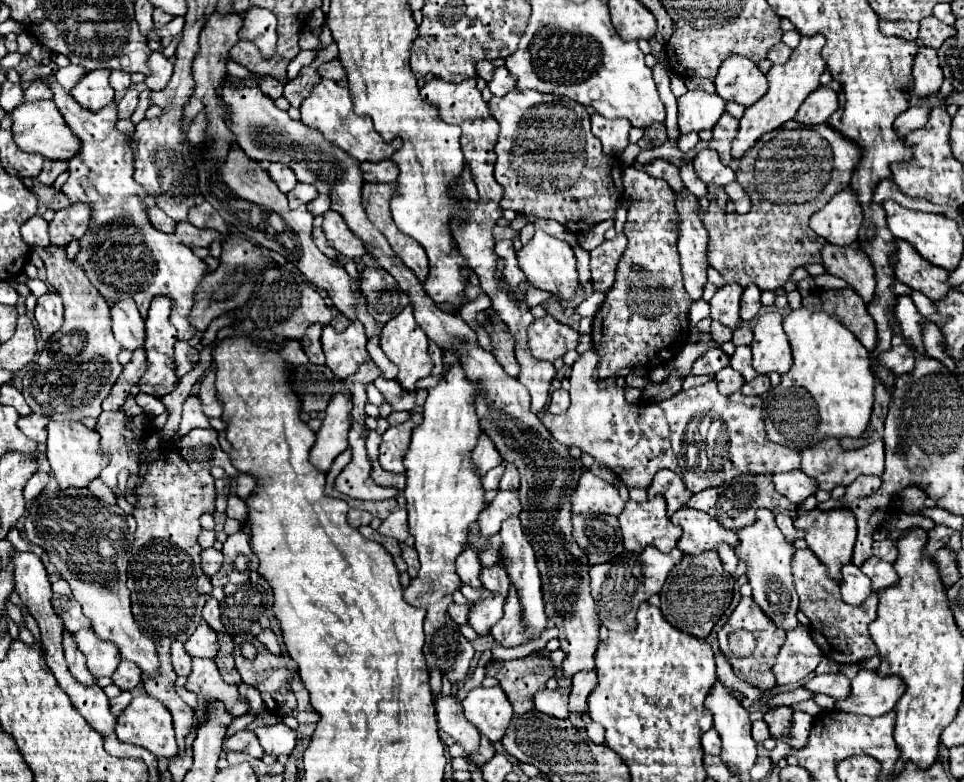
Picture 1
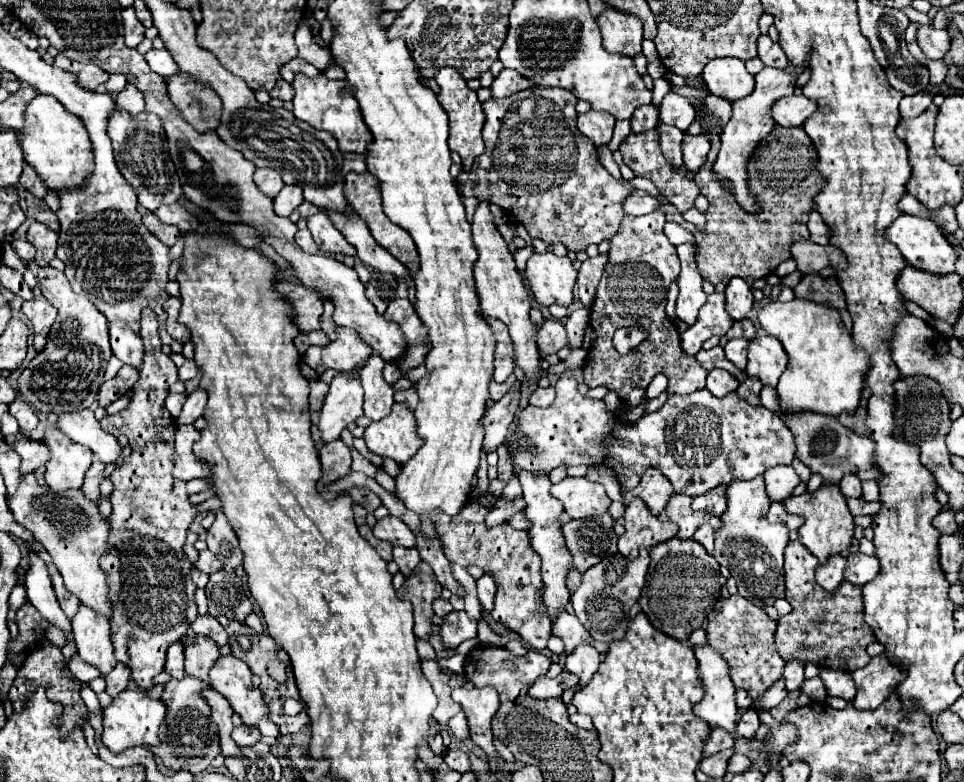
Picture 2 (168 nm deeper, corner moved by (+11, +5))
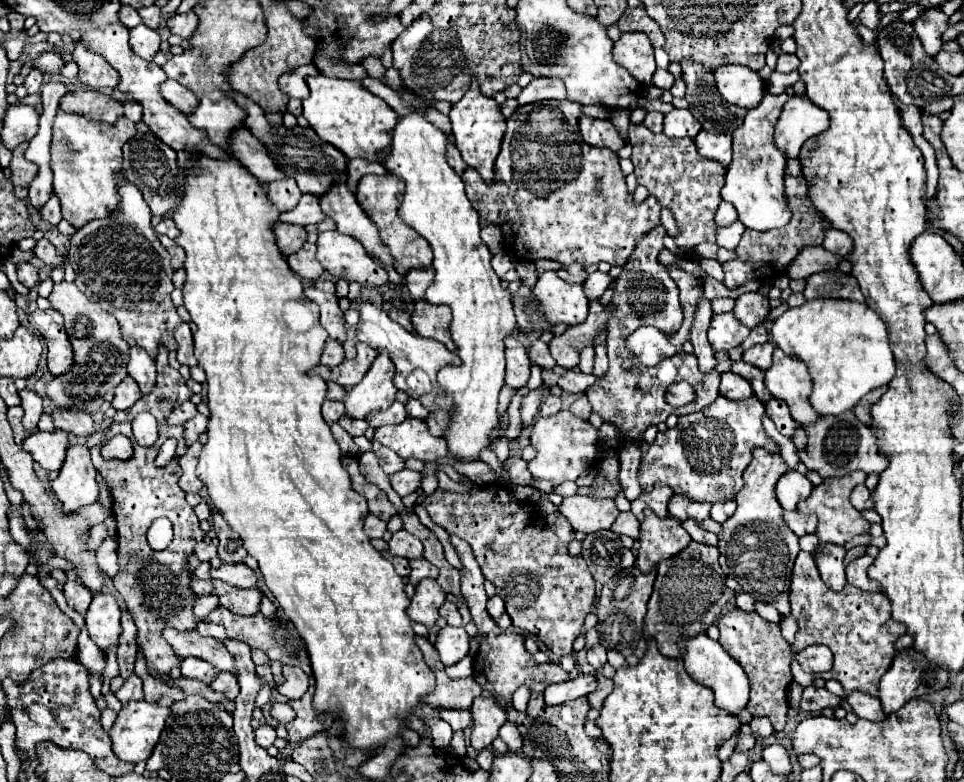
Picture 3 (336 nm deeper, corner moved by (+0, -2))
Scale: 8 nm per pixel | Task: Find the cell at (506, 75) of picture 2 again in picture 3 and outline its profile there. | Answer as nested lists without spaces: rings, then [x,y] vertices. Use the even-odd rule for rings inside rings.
[[[534,78],[516,98],[520,106],[534,104],[540,100],[566,100],[566,88],[556,78]]]

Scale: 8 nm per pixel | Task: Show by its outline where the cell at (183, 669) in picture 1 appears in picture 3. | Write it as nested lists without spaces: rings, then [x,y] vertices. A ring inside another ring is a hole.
[[[184,658],[180,670],[182,670],[184,678],[196,678],[196,680],[206,682],[206,684],[210,684],[212,676],[216,674],[216,670],[208,662],[204,662],[200,658]]]

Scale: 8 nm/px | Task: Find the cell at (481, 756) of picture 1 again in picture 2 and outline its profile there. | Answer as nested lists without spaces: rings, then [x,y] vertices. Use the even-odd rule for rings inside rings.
[[[457,713],[455,717],[449,719],[447,727],[451,729],[451,733],[457,737],[457,739],[467,739],[469,737],[469,727],[467,727],[467,719],[465,719],[465,713]]]

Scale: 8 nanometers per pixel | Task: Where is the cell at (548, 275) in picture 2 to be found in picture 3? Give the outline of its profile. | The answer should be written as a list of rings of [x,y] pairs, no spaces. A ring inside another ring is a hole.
[[[558,270],[544,272],[532,290],[538,312],[550,322],[566,322],[570,326],[582,324],[588,316],[588,298],[584,294],[584,284],[570,284],[558,276]]]

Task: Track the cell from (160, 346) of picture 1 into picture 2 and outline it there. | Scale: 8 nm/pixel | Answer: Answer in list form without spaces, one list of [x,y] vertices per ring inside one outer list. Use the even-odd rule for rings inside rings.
[[[149,309],[141,315],[141,339],[145,343],[145,363],[139,367],[141,373],[131,401],[127,409],[101,419],[101,427],[107,433],[115,437],[125,435],[131,447],[131,455],[109,477],[115,487],[111,495],[113,513],[109,517],[109,553],[101,557],[101,569],[107,573],[109,599],[113,603],[111,641],[115,659],[131,669],[131,677],[141,689],[149,691],[153,677],[165,667],[167,647],[179,641],[197,617],[193,599],[197,587],[191,581],[191,563],[183,555],[187,529],[195,519],[197,507],[187,501],[185,481],[171,475],[177,423],[169,417],[163,401],[179,377],[171,357],[161,353],[157,315]],[[153,539],[163,541],[167,547],[155,547]]]

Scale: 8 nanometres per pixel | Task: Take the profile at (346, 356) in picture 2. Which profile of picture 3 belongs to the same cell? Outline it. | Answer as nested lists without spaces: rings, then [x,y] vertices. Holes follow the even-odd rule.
[[[358,342],[356,344],[356,358],[352,360],[344,360],[344,364],[338,364],[334,368],[330,366],[322,366],[318,364],[316,368],[312,368],[312,376],[320,376],[326,382],[336,382],[340,386],[354,386],[364,378],[364,372],[372,366],[372,360],[378,356],[378,352],[374,348],[368,348],[368,344]]]

